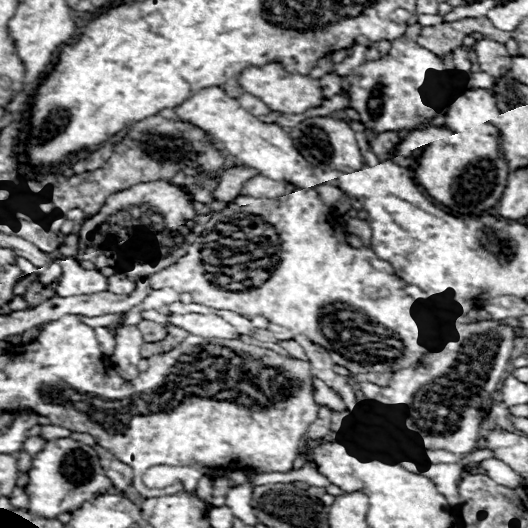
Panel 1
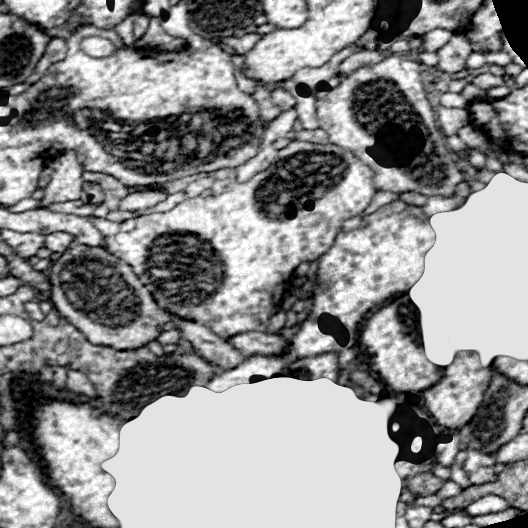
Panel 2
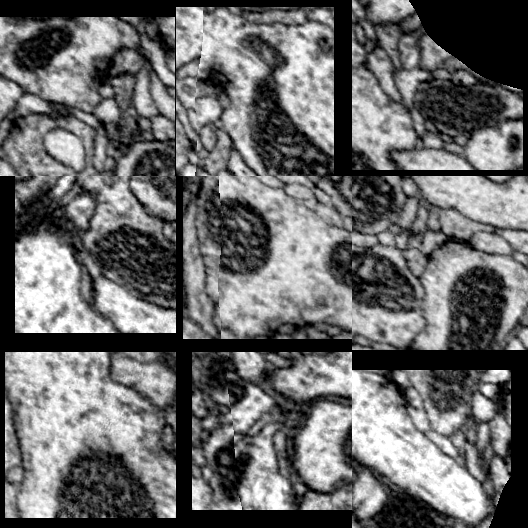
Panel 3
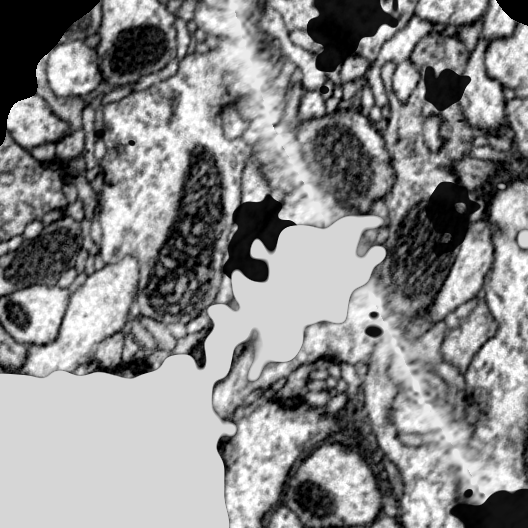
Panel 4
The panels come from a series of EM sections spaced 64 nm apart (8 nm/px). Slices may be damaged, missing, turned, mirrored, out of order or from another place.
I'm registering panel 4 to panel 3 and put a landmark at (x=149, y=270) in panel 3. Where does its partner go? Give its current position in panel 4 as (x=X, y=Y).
(x=422, y=253)

